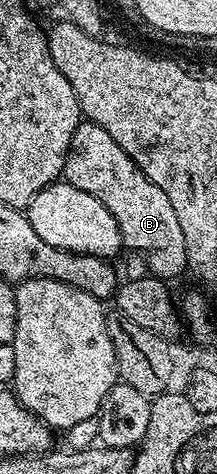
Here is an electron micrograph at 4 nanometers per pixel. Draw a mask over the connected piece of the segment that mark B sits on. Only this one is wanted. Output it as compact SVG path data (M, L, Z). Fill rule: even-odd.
M87 120L81 121L72 137L62 178L74 188L90 192L94 200L106 204L120 229L121 243L127 249L129 246L137 250L155 277L169 280L187 271L186 236L182 236L178 215L174 213L170 199L158 184L148 179L138 164L134 164L134 160L130 160L130 156L126 156L126 152L122 152L122 148L118 148L118 140L114 140L106 128Z

